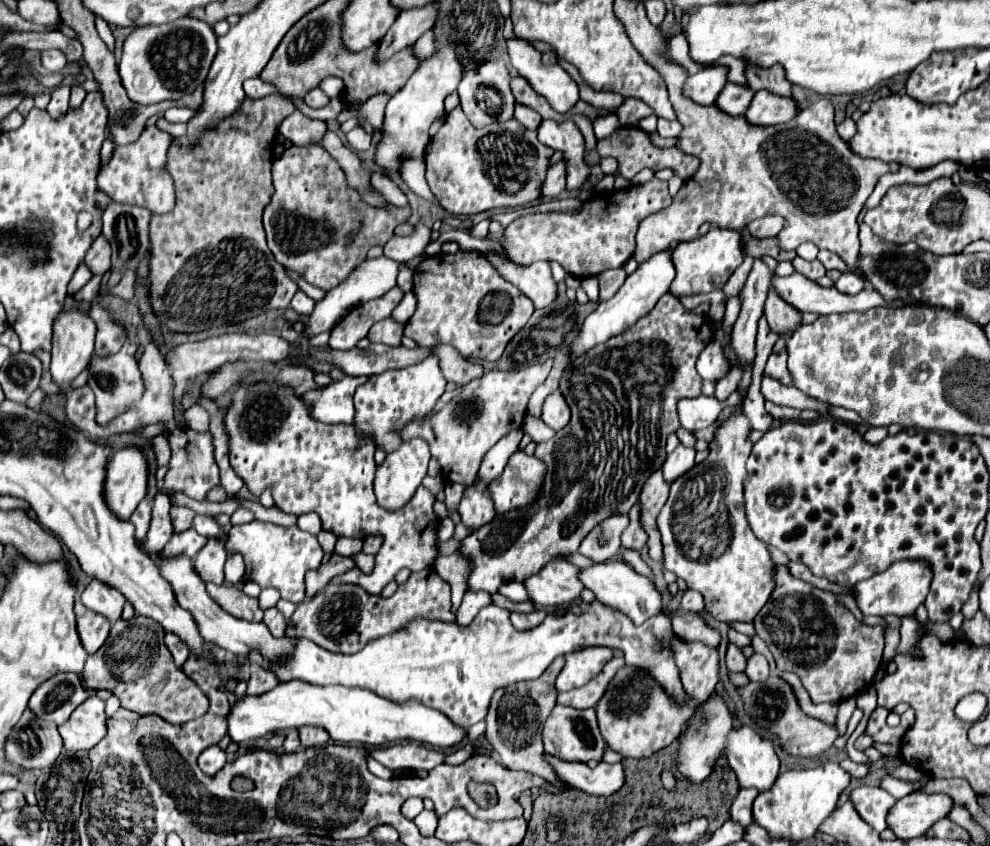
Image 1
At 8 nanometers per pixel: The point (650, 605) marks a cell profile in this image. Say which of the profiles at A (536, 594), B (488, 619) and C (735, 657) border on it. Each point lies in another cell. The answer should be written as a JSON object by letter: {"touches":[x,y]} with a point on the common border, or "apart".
{"A":{"touches":[580,579]},"B":{"touches":[626,614]},"C":"apart"}

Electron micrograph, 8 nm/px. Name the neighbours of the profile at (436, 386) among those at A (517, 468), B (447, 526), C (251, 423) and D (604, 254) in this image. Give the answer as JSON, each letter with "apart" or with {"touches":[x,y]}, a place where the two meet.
{"A":"apart","B":"apart","C":{"touches":[365,435]},"D":"apart"}

